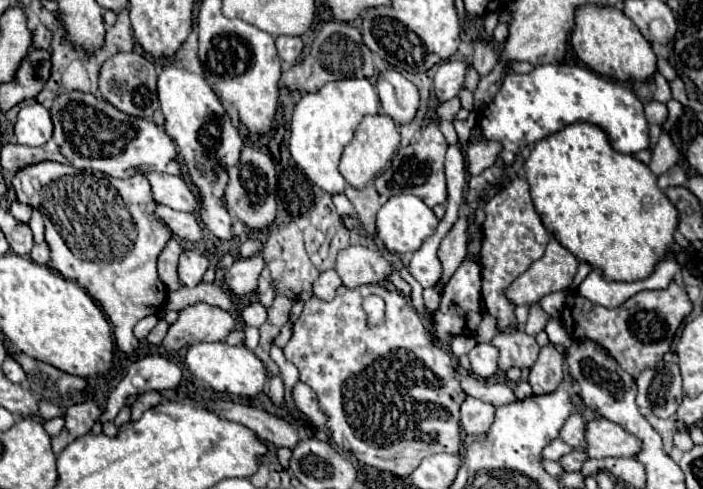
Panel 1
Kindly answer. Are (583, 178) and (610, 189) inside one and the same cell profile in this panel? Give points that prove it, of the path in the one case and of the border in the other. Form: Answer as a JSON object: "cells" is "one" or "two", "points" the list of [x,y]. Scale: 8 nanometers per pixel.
{"cells":"one","points":[[598,181]]}

